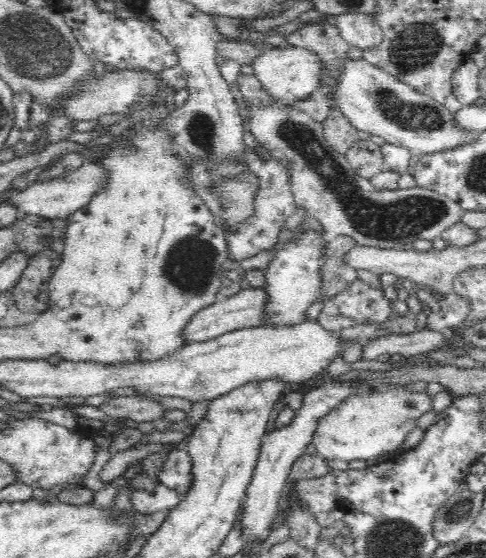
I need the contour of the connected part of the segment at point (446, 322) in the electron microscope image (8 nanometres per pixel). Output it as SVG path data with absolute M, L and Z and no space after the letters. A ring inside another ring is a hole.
M435 290L433 292L439 297L440 309L428 311L428 323L434 325L438 331L450 331L455 325L462 325L463 317L467 312L467 302L455 293L441 297Z

